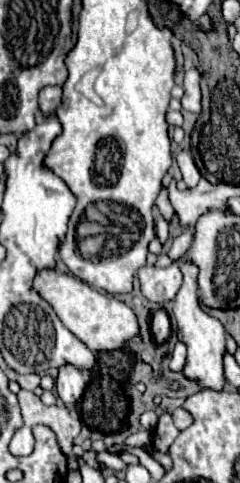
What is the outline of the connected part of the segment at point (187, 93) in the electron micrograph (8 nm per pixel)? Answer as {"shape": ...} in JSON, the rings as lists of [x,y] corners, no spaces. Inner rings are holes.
{"shape":[[[190,69],[184,77],[184,97],[182,97],[184,111],[200,111],[200,71]]]}

